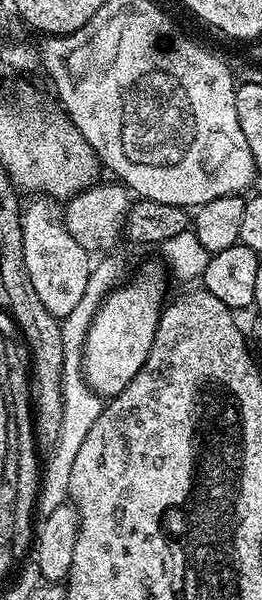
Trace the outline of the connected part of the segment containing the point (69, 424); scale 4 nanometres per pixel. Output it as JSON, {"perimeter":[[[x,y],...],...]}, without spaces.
{"perimeter":[[[115,255],[106,256],[105,259],[92,266],[86,286],[86,292],[79,299],[79,305],[68,314],[68,317],[60,322],[61,340],[63,341],[63,422],[59,429],[57,442],[51,448],[53,456],[46,458],[41,472],[41,488],[37,494],[36,514],[41,519],[51,517],[55,509],[66,506],[69,498],[69,485],[71,479],[71,465],[75,465],[75,457],[79,454],[79,449],[83,446],[83,441],[87,438],[87,433],[91,433],[91,425],[99,421],[103,399],[92,391],[84,379],[84,347],[86,333],[89,332],[93,315],[96,313],[109,292],[114,291],[124,282],[128,276],[124,261]]]}

